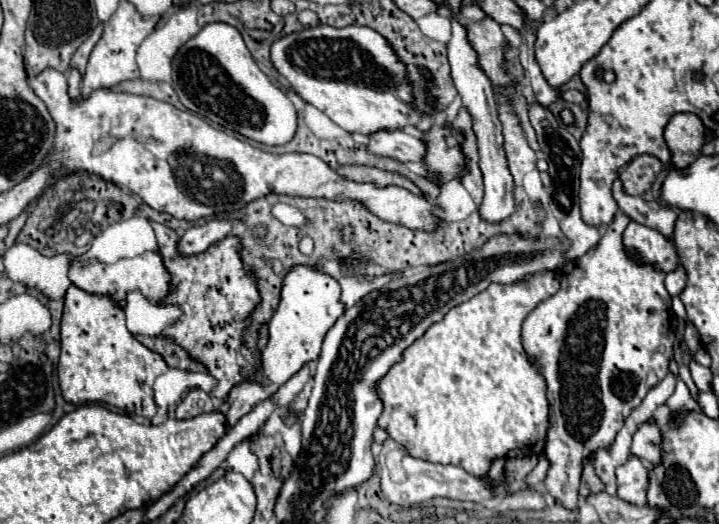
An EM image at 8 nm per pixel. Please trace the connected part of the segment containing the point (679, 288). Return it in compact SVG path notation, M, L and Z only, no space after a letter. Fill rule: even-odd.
M681 266L675 272L669 272L665 276L665 288L667 288L667 292L671 296L679 296L683 292L683 288L685 288L685 280L687 280L687 276L685 276L685 270Z

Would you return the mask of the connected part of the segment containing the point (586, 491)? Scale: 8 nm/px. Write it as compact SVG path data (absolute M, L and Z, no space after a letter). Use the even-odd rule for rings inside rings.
M587 460L585 466L583 466L579 496L581 496L581 498L589 498L589 496L593 496L593 494L597 494L597 492L603 492L603 490L605 490L605 484L601 484L601 480L595 476L593 464L591 464L591 460Z

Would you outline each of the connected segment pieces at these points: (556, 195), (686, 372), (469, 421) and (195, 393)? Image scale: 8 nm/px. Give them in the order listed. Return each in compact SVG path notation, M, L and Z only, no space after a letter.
M527 104L527 114L529 114L529 122L537 134L537 142L541 152L547 156L547 164L549 164L549 176L551 176L551 188L549 188L549 200L547 200L547 210L553 212L559 222L561 222L561 230L569 240L569 250L567 250L567 258L579 258L585 252L589 252L593 246L599 244L601 234L595 226L585 224L585 220L581 218L579 212L579 166L581 166L581 148L579 142L567 132L567 128L563 124L559 124L559 120L553 116L553 112L547 106L541 104Z
M681 365L679 366L679 377L680 379L688 386L692 397L697 400L698 397L698 388L692 380L690 370L688 366Z
M545 272L545 274L535 274L535 276L529 276L525 282L519 282L519 284L511 284L511 286L503 286L503 284L491 284L487 290L483 290L481 294L473 296L471 300L467 300L465 304L459 304L455 308L451 308L447 312L447 316L437 322L437 324L431 324L429 330L417 338L403 354L403 360L393 364L391 370L387 372L385 378L381 378L379 386L377 386L377 392L383 400L383 414L379 416L379 426L383 430L387 430L387 434L399 442L401 446L405 446L409 450L411 456L415 458L421 458L421 460L427 460L427 462L439 462L439 464L453 464L453 466L459 466L463 470L467 470L469 474L483 474L487 468L489 468L489 462L495 460L495 458L509 458L509 456L539 456L543 450L545 450L545 434L547 434L547 426L549 426L549 404L547 404L547 398L545 398L545 392L547 392L547 384L541 376L541 368L539 364L525 352L523 344L521 344L521 324L525 320L525 316L529 316L529 312L541 302L541 300L547 300L549 296L553 296L557 292L559 286L559 280L557 280L557 274L555 272Z
M195 388L195 390L191 390L191 392L183 398L183 402L177 406L175 418L177 418L177 420L195 418L195 416L201 416L201 414L209 414L209 412L213 412L213 410L215 410L215 406L213 406L211 398L209 398L203 390Z

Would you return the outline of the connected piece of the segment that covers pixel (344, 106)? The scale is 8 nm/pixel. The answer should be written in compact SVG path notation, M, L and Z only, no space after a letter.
M313 26L303 28L301 32L293 32L285 38L279 38L271 46L271 62L277 72L293 84L293 90L309 104L325 112L335 124L339 124L347 132L359 132L369 136L369 132L395 132L405 126L419 126L423 112L419 112L413 104L413 84L407 76L407 66L397 60L389 42L373 28L365 26Z

